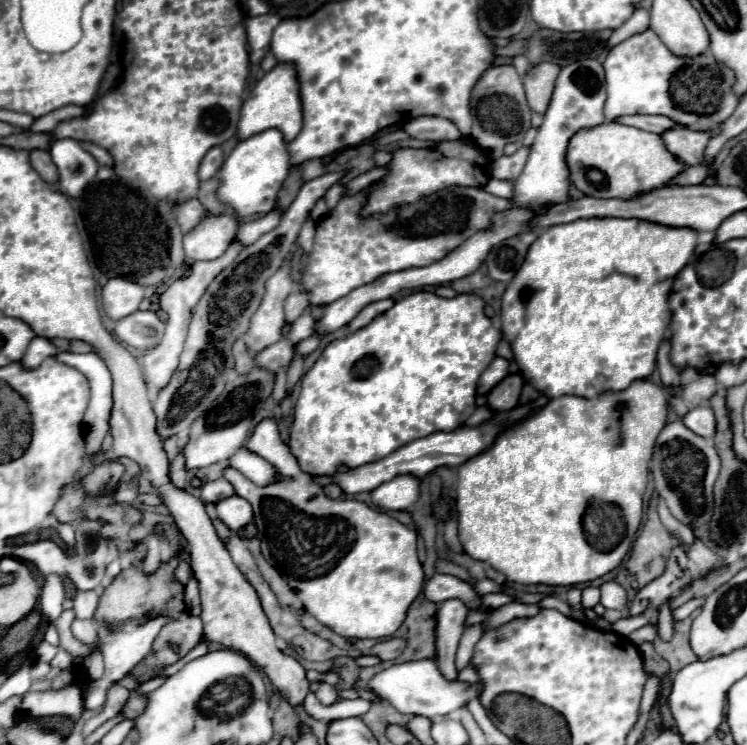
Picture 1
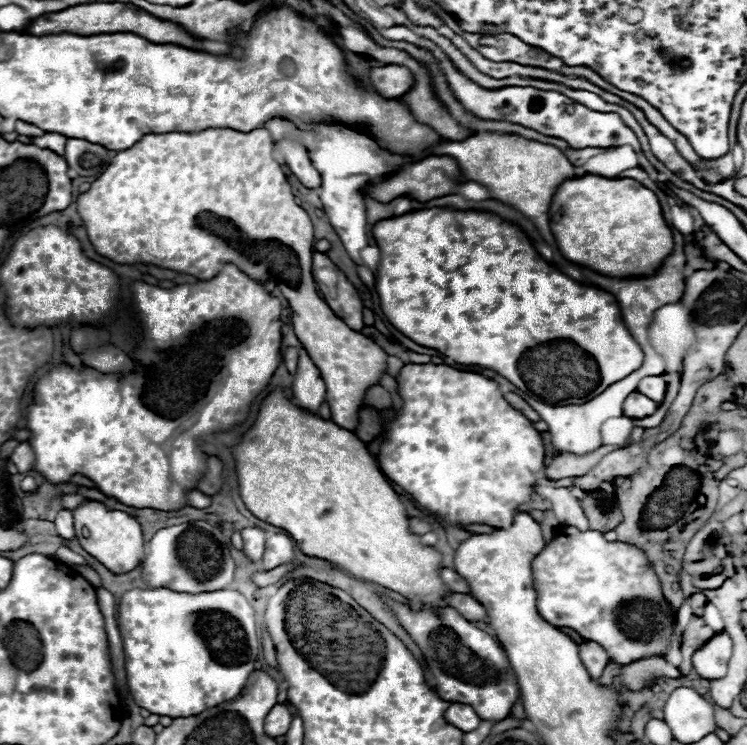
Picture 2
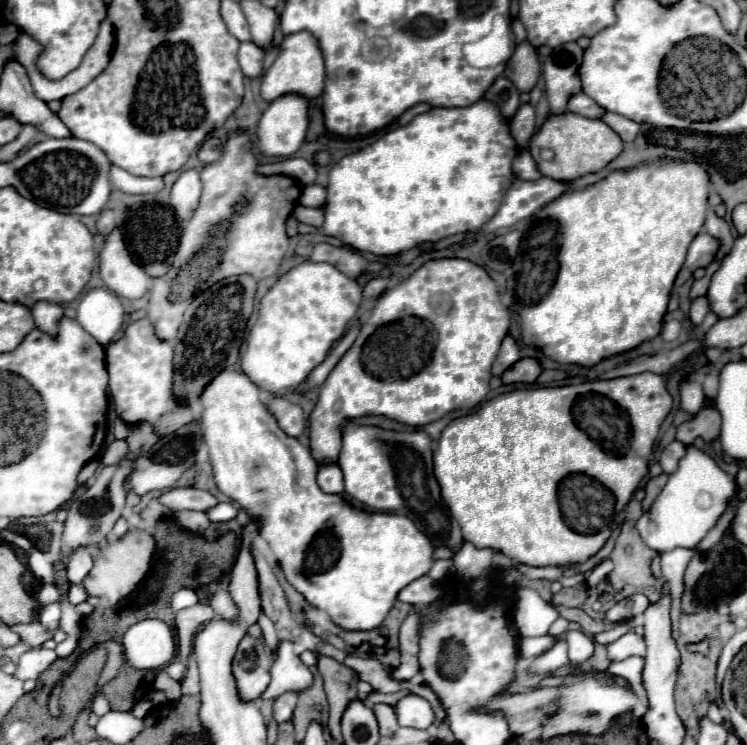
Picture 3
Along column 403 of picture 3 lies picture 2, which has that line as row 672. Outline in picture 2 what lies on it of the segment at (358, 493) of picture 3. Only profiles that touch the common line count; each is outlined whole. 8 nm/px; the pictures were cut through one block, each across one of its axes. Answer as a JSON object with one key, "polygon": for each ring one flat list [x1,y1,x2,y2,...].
{"polygon":[[382,594,382,600,390,606,398,624,422,650,424,660,436,678,436,692,442,700,468,704,482,720,500,722,508,718,510,708,520,698,520,688,506,652,494,636,476,628,452,606,414,610,386,594]]}

